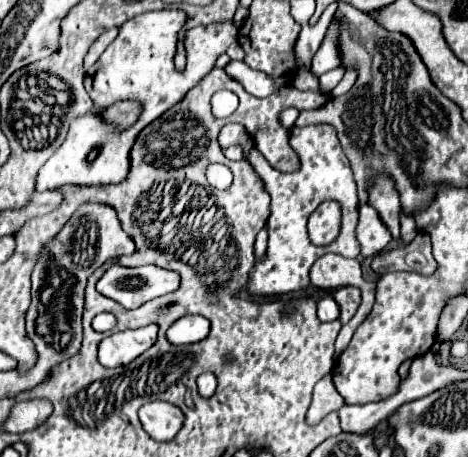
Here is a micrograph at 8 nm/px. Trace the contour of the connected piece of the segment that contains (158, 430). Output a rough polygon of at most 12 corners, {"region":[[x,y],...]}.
{"region":[[153,401],[139,409],[139,421],[155,441],[171,441],[183,413]]}

